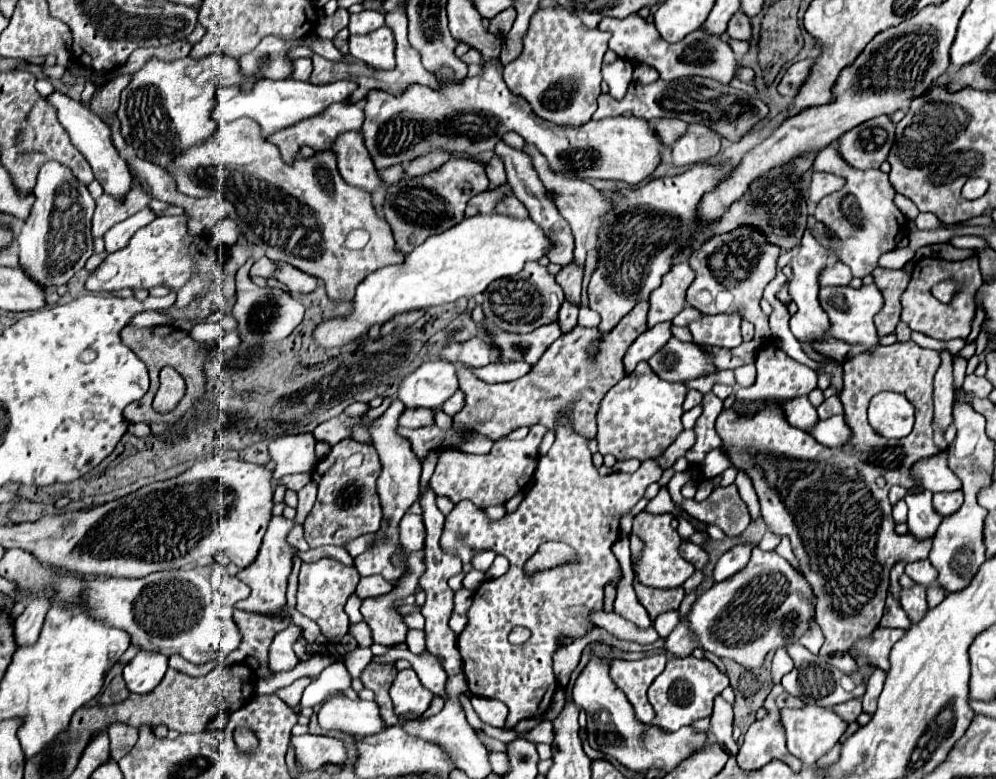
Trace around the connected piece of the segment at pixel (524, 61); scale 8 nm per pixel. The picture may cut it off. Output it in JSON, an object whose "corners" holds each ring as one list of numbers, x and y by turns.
{"corners":[[562,6,540,8,530,18,520,56,504,66,503,80,510,92,524,98,540,118,557,126,582,126,596,110,602,84,600,66,608,40,610,32,588,28]]}

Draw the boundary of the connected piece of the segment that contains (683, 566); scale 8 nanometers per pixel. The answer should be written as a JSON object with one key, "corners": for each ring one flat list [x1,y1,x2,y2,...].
{"corners":[[640,512,634,518,632,532,640,534,640,540,644,542,644,549,639,559,631,559,632,570,639,581,645,586,653,588,676,588,676,586,682,586,684,580,688,580,694,574,694,566,690,562,686,562,680,556,680,552,678,552,678,544,682,540,680,540,678,532,670,526,670,522,672,522,670,514,654,516,654,514,648,514,648,512]]}

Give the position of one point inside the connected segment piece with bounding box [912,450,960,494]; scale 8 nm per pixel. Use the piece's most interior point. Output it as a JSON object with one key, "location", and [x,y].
{"location":[934,473]}

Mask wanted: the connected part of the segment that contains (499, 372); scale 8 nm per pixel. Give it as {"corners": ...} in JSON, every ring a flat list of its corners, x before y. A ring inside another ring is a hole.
{"corners":[[488,364,484,368,476,368,476,376,482,378,488,384,498,384,498,382,512,382,516,378,522,378,526,372,530,372,530,364]]}

